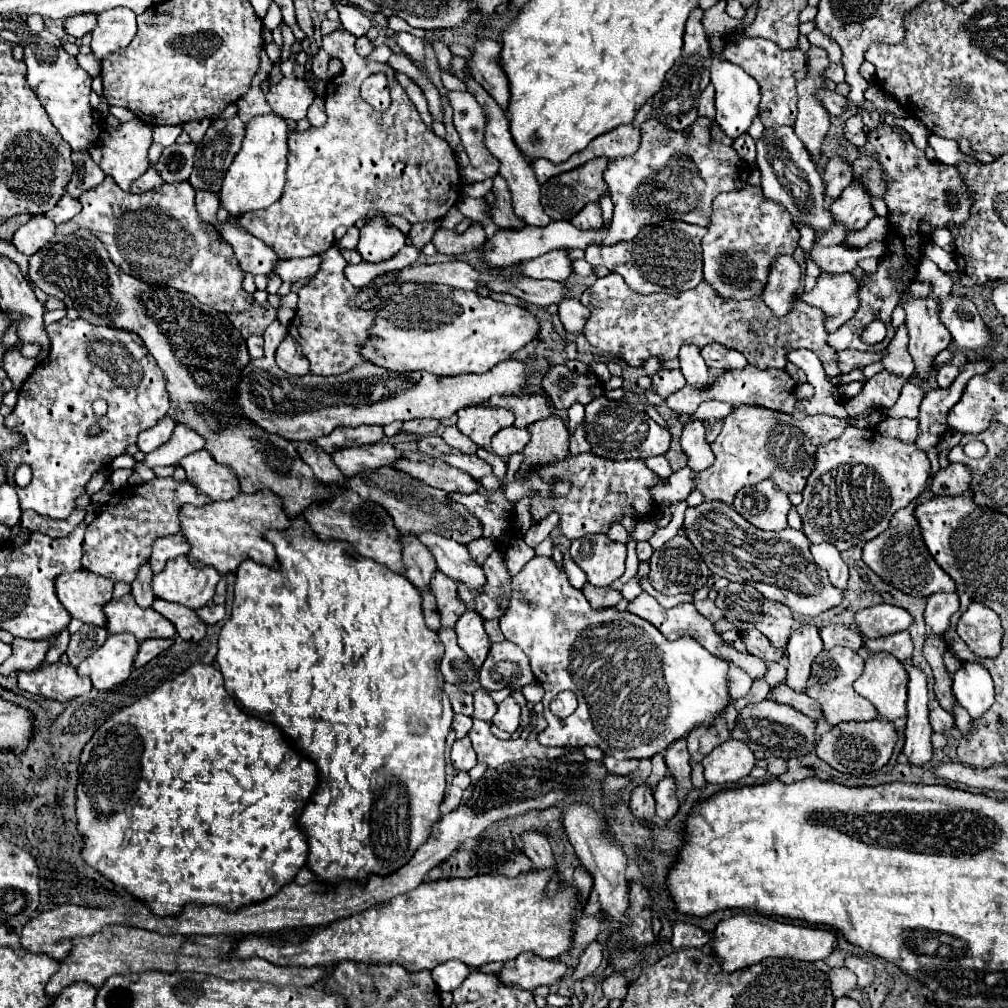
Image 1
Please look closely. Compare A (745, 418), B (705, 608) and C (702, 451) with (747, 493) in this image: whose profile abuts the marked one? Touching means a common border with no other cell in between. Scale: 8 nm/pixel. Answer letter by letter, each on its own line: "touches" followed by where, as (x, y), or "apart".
A: touches (759, 482)
B: apart
C: apart

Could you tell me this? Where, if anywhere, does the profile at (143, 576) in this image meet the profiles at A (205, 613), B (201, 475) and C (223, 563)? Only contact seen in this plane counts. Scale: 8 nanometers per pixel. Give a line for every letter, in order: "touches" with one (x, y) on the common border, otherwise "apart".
A: apart
B: apart
C: apart

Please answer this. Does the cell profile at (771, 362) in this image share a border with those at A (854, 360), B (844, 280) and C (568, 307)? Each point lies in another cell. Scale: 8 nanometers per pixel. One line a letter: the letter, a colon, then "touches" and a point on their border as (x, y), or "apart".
A: touches (837, 363)
B: touches (818, 308)
C: touches (588, 315)

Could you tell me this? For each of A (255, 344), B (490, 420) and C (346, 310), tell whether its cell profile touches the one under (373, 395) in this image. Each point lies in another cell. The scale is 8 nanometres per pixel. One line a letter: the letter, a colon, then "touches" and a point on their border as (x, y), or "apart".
A: touches (263, 350)
B: touches (468, 406)
C: touches (337, 374)

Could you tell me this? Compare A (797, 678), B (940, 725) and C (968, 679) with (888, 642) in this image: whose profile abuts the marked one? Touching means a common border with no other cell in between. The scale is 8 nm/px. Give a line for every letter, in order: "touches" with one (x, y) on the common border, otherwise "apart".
A: apart
B: apart
C: apart

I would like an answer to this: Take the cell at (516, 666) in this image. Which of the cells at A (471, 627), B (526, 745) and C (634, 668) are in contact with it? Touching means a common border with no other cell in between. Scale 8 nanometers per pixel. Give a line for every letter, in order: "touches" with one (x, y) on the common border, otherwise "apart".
A: touches (485, 658)
B: apart
C: touches (524, 654)

